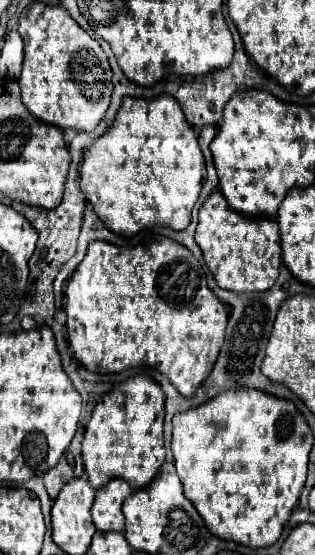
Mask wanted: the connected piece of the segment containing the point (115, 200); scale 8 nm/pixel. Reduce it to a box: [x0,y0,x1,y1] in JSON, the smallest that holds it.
[80,95,206,237]

